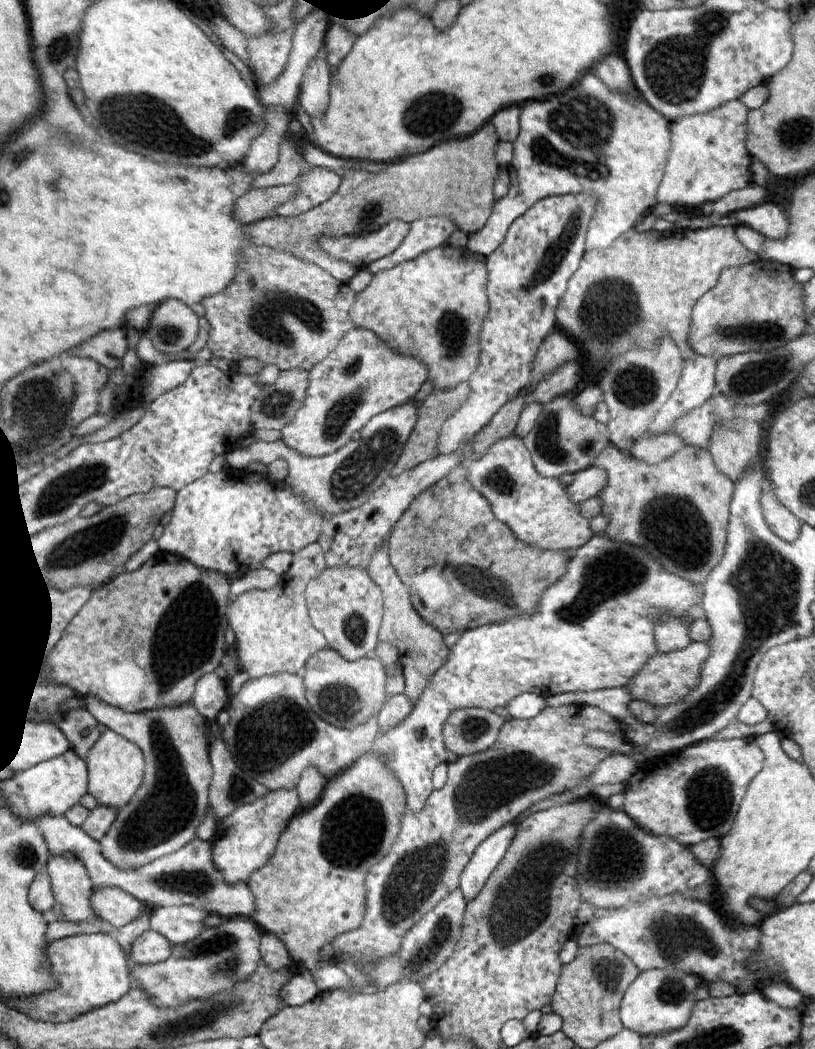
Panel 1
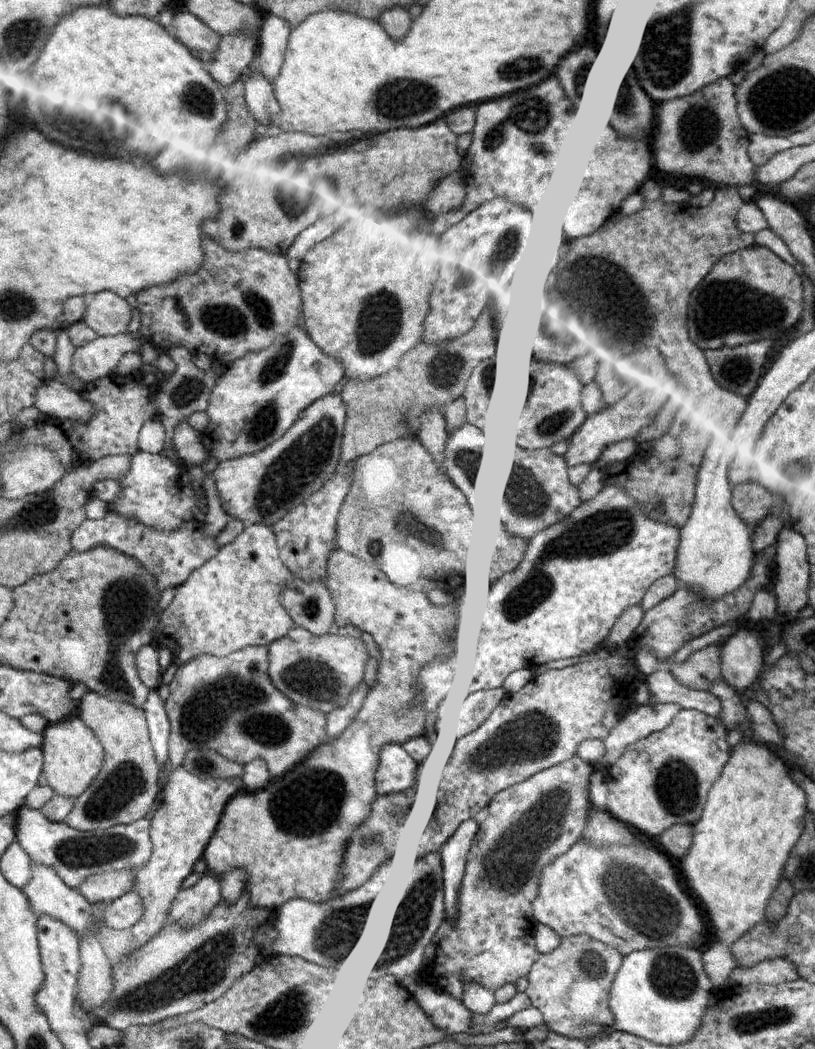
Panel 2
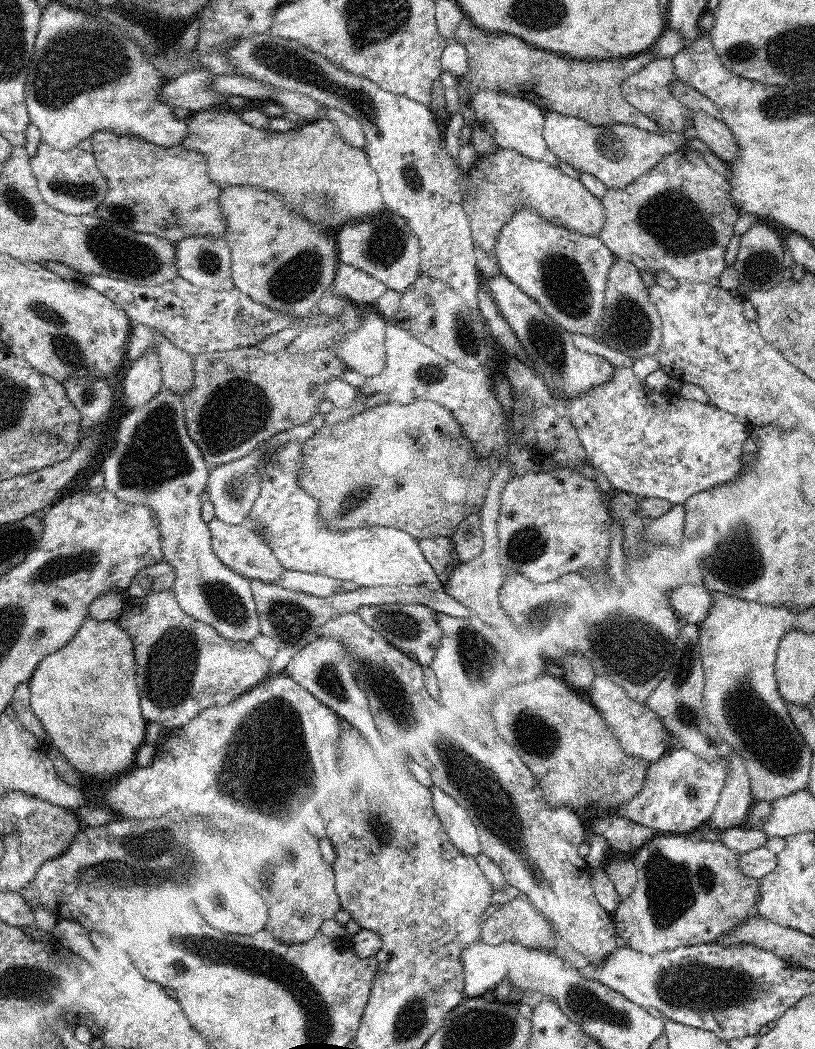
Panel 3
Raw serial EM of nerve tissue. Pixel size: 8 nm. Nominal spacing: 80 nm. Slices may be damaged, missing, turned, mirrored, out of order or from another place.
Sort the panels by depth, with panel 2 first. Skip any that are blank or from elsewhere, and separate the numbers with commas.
2, 1, 3

